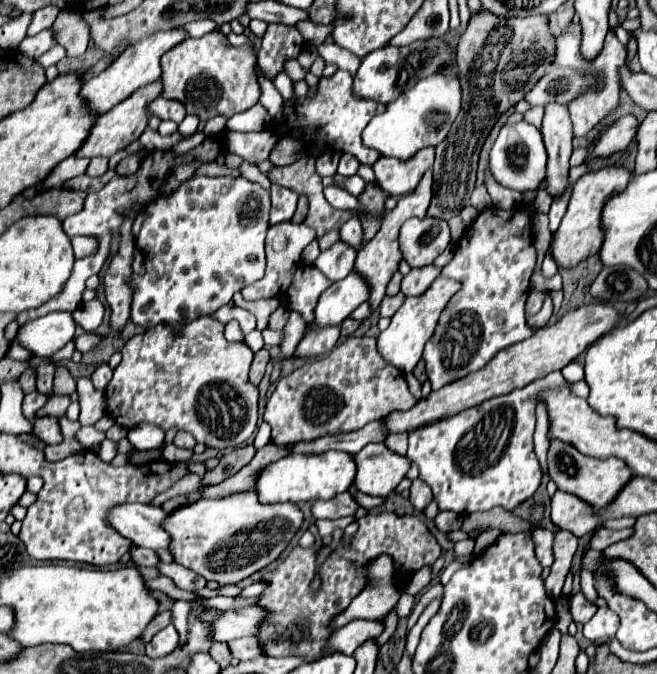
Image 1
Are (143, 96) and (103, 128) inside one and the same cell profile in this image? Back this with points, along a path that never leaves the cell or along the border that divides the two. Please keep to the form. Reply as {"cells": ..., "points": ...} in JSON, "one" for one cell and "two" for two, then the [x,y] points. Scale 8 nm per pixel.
{"cells":"one","points":[[121,111]]}

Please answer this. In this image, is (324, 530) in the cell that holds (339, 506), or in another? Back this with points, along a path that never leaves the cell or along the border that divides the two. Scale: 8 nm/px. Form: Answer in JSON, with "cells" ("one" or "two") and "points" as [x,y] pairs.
{"cells":"two","points":[[316,519],[336,520],[354,515]]}

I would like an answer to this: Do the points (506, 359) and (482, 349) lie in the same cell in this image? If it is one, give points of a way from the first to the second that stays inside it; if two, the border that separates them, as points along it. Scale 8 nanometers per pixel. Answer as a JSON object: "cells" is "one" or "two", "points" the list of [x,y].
{"cells":"two","points":[[443,387],[463,378],[463,376],[468,376],[470,373],[484,368],[485,364],[488,364],[501,350],[530,338],[535,334],[536,330]]}

